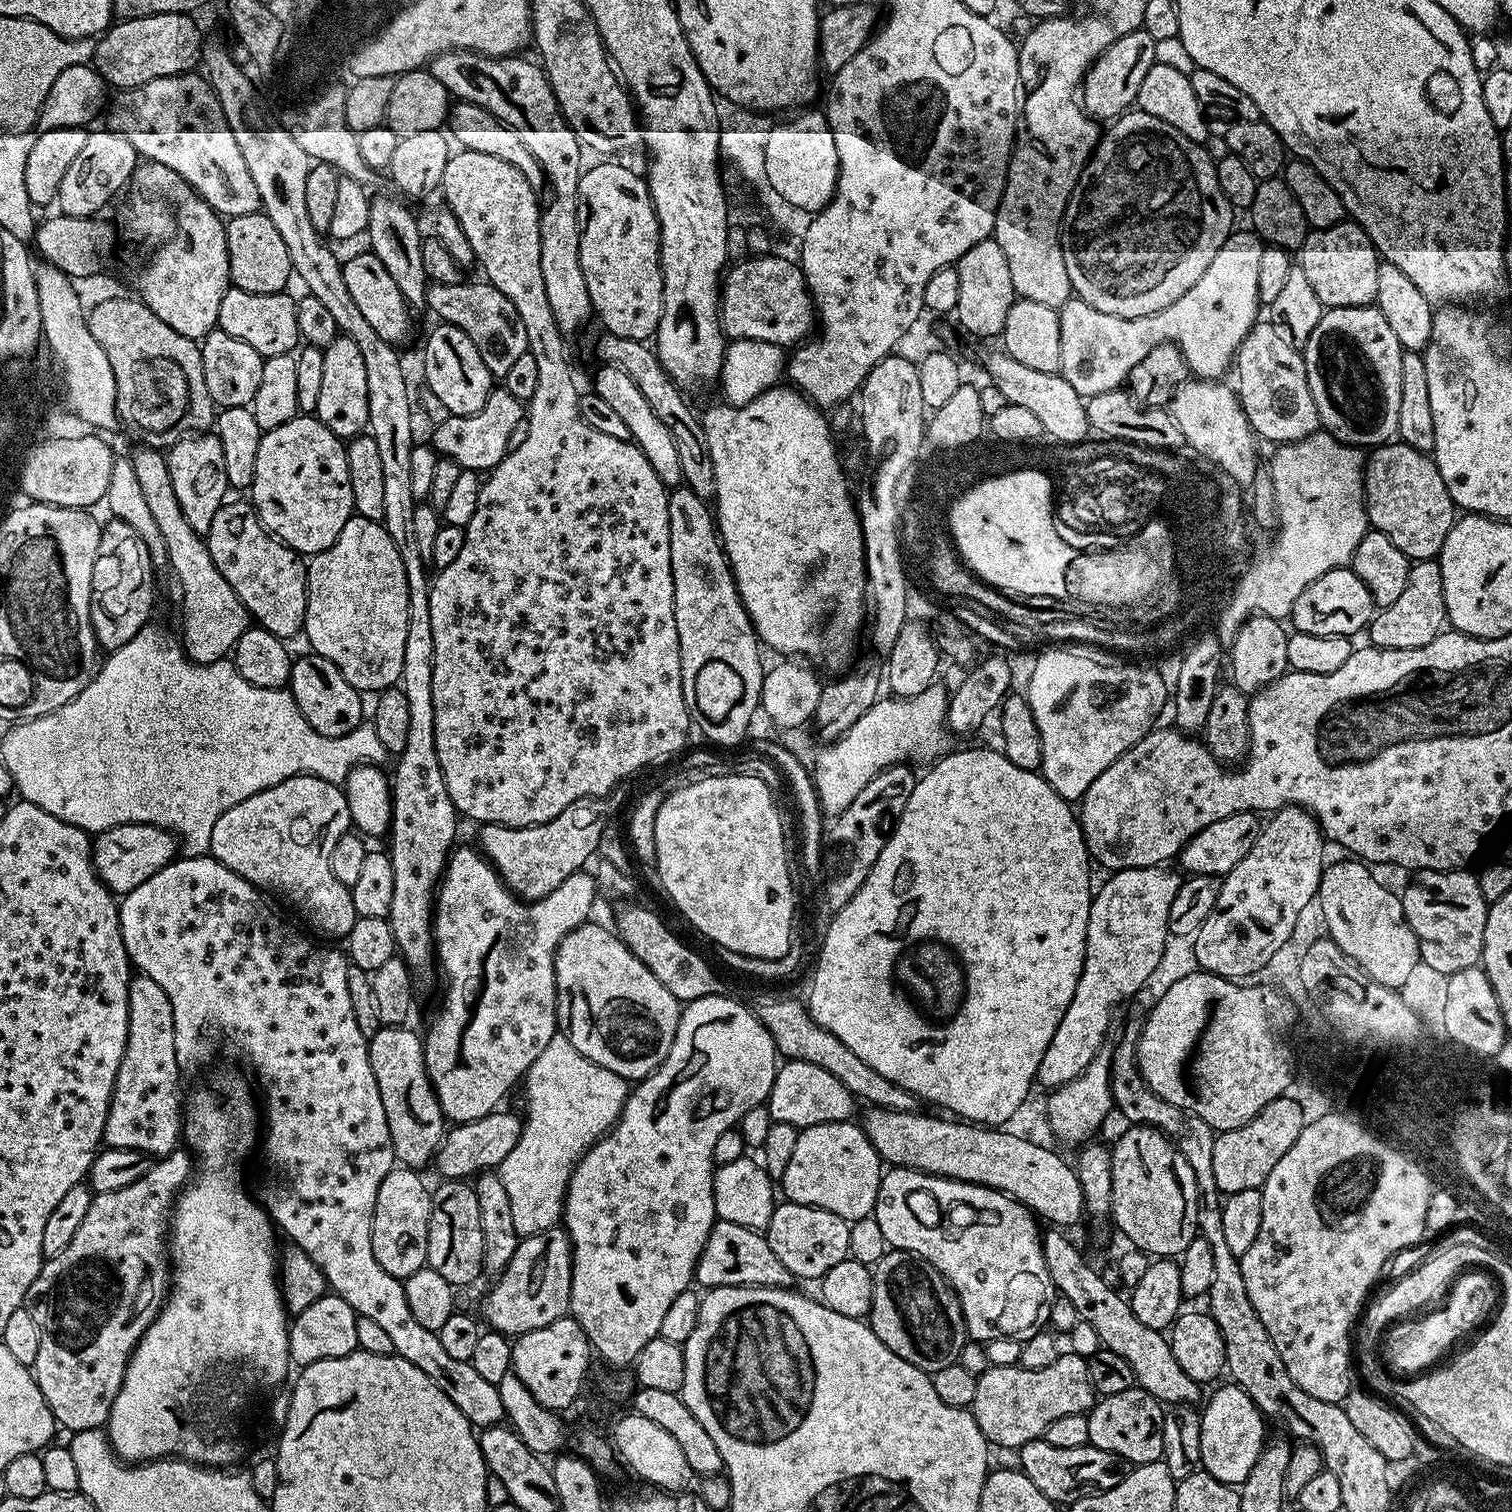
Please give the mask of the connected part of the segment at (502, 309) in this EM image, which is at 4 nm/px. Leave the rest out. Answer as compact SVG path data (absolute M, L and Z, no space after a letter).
M462 280L458 283L431 283L425 305L440 316L438 318L443 323L458 325L469 334L493 377L503 378L516 359L528 351L526 330L514 304L492 284L482 280L474 284Z

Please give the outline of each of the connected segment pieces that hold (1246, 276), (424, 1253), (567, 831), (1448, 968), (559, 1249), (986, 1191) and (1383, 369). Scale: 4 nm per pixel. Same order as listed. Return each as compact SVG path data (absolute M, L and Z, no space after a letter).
M1233 231L1227 242L1214 254L1214 262L1170 306L1149 316L1122 318L1102 314L1085 300L1073 298L1065 302L1060 313L1062 358L1060 375L1078 390L1082 397L1106 394L1120 388L1127 381L1130 370L1159 344L1177 344L1193 377L1219 381L1223 372L1233 367L1242 338L1258 319L1256 311L1262 308L1258 298L1258 265L1262 259L1265 241L1255 231Z
M394 1166L382 1186L378 1186L378 1198L374 1202L372 1219L372 1241L374 1258L386 1274L394 1274L405 1281L410 1274L425 1267L428 1263L428 1231L430 1230L430 1210L432 1192L424 1185L419 1171L407 1166Z
M587 796L578 802L570 802L570 806L566 806L558 818L550 818L550 822L525 828L485 824L479 829L479 851L487 856L508 889L515 892L521 900L541 900L558 890L566 878L581 871L592 855L597 855L602 830L610 820L608 802L599 796Z
M1425 868L1413 876L1416 877L1402 892L1402 899L1406 922L1420 943L1420 963L1447 977L1477 967L1484 955L1486 918L1490 907L1486 898L1482 898L1477 873L1458 868L1451 868L1449 872Z
M563 1227L523 1237L514 1258L510 1258L510 1266L501 1270L495 1277L496 1285L484 1296L483 1319L486 1324L488 1319L487 1327L515 1338L569 1315L571 1277L572 1244Z
M893 1167L880 1177L874 1215L889 1249L911 1252L933 1264L957 1296L962 1292L964 1296L968 1296L968 1292L1004 1292L1004 1284L1008 1284L1008 1280L1020 1280L1020 1276L1008 1276L1008 1268L1046 1268L1042 1232L1036 1229L1037 1217L1023 1204L995 1188L947 1180L944 1176L932 1176L912 1168Z
M1367 304L1324 311L1302 349L1320 428L1361 450L1389 443L1397 435L1404 353L1380 308Z

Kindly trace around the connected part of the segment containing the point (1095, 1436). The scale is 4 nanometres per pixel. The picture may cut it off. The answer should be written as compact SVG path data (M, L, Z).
M1139 1386L1122 1390L1122 1394L1100 1396L1087 1413L1090 1434L1088 1443L1098 1450L1118 1454L1129 1465L1149 1464L1164 1455L1162 1422L1164 1408L1147 1390Z

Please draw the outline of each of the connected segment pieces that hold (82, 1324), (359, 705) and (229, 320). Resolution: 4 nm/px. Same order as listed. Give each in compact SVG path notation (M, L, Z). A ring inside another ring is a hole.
M183 1150L171 1152L170 1155L157 1159L138 1178L138 1182L130 1182L130 1186L122 1186L122 1190L110 1190L109 1192L98 1192L93 1195L90 1202L90 1210L86 1210L86 1218L82 1218L82 1226L78 1226L70 1246L62 1250L54 1258L44 1261L40 1267L38 1278L28 1291L27 1303L30 1305L32 1317L38 1322L40 1331L40 1345L38 1346L38 1358L34 1365L34 1375L38 1386L42 1390L42 1398L52 1411L52 1417L61 1429L69 1428L69 1433L75 1434L82 1430L103 1429L110 1418L110 1410L114 1406L114 1398L118 1398L118 1390L122 1386L122 1378L126 1374L128 1359L136 1349L136 1343L142 1338L142 1334L155 1322L156 1316L164 1306L164 1301L170 1291L170 1253L166 1247L166 1237L170 1232L170 1213L173 1203L180 1194L181 1188L188 1183L194 1172L194 1160L191 1155L187 1156Z
M315 654L307 655L297 655L293 659L292 673L287 683L298 710L302 710L302 718L306 718L306 722L310 722L310 726L314 726L318 734L328 736L332 740L350 734L359 724L365 723L365 697L360 689L346 682L342 670L338 670L334 662Z
M235 286L229 287L228 293L222 298L222 306L218 306L216 322L219 331L254 346L254 350L265 358L289 355L301 343L301 339L296 300L288 295L287 291L247 292Z

